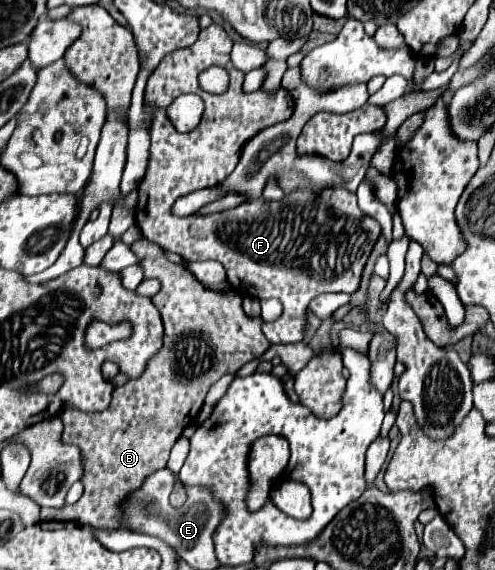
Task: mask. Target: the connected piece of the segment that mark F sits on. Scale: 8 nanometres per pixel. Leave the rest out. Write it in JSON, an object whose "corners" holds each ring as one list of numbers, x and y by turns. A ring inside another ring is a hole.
{"corners":[[212,23,210,27,202,29,194,45,168,53,168,57,164,57,164,61,160,61,160,65,148,77,144,105,154,109,150,123,150,157,148,169,138,185,134,217,138,227,144,229,144,237,158,243,162,249,178,253,186,261,220,261,234,291,256,299,280,299,284,307,282,315,275,322,264,322,262,331,274,345,298,343,304,339,308,327,306,311,314,297,322,293,352,294,358,291,362,269,374,249,374,243,382,235,382,227,376,219,360,211,354,193,348,193,340,187,328,187,320,193,294,191,280,201,264,201,260,197,234,209,210,215,176,217,172,213,172,205,178,197,224,181,238,165,244,141,250,141,268,125,286,121,294,111,292,97,284,87,278,87,272,93,262,89,244,93,242,81,246,73,232,65,230,49,232,39,224,27],[212,65,220,65,230,73,230,89,222,95,206,93,198,83,198,75],[182,93,196,93,206,105,200,125,188,135,178,133,166,117,168,103],[306,217,320,217,322,229,328,233,324,233,322,239,312,239,308,231,300,231,304,229],[332,223,338,223,338,231,330,229],[312,243,324,243,324,267,312,261],[328,245,334,245,334,249,340,251,340,271,336,271,326,259]]}

